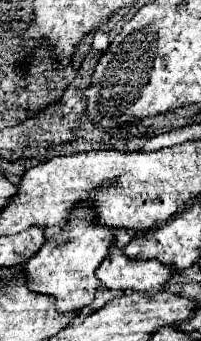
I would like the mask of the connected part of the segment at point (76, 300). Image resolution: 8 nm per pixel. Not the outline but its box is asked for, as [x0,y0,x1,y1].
[26,204,114,312]

